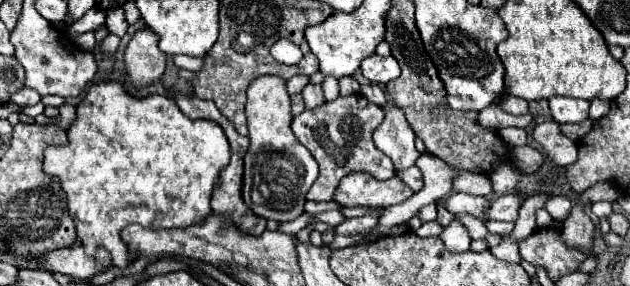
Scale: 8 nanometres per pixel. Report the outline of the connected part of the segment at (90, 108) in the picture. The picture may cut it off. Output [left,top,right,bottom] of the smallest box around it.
[44,82,230,268]

